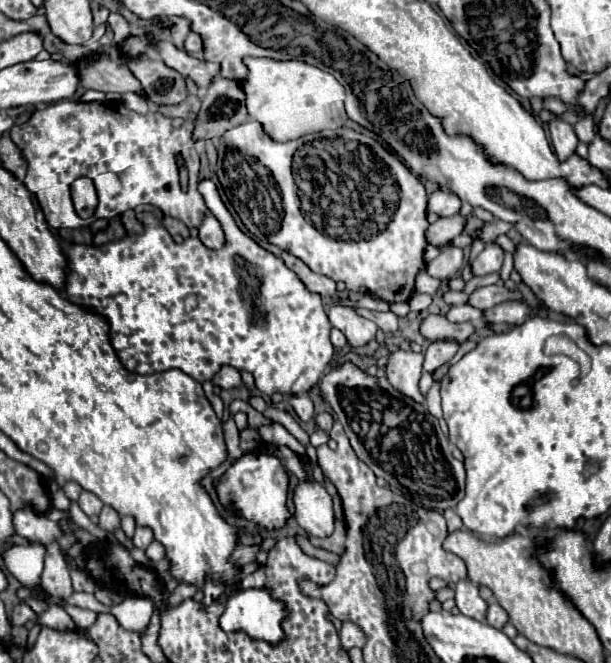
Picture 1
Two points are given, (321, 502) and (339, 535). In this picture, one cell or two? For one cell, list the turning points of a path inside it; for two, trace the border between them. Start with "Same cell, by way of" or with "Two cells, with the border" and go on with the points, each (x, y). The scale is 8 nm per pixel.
Two cells, with the border (308, 537), (327, 539), (327, 537), (333, 534), (335, 530), (335, 514), (333, 510), (332, 498)

